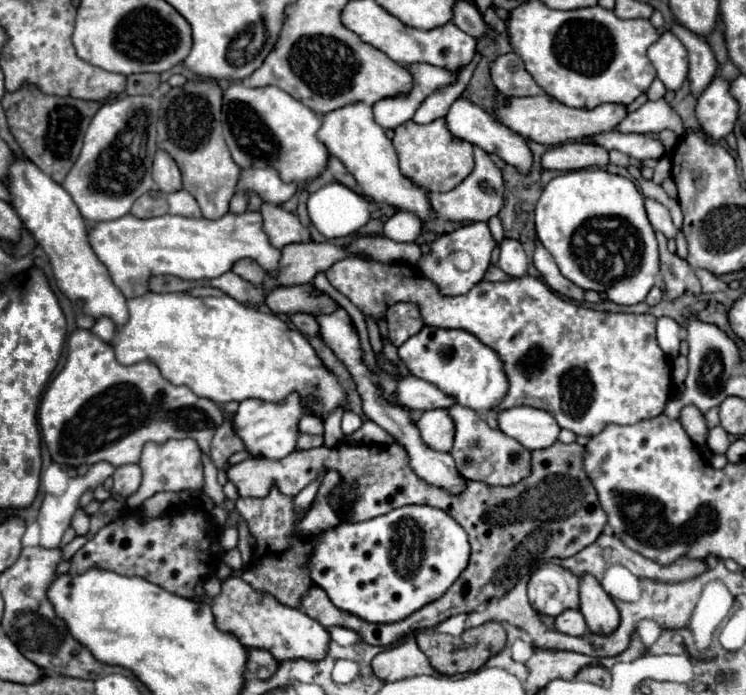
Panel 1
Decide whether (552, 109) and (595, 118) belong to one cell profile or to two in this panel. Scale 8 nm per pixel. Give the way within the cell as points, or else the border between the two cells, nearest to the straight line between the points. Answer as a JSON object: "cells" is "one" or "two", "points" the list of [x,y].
{"cells":"one","points":[[576,125]]}

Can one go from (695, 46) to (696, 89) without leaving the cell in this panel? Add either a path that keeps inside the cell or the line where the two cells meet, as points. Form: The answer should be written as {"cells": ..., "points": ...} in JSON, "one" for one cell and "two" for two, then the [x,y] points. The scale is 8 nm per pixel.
{"cells":"one","points":[[707,55]]}

